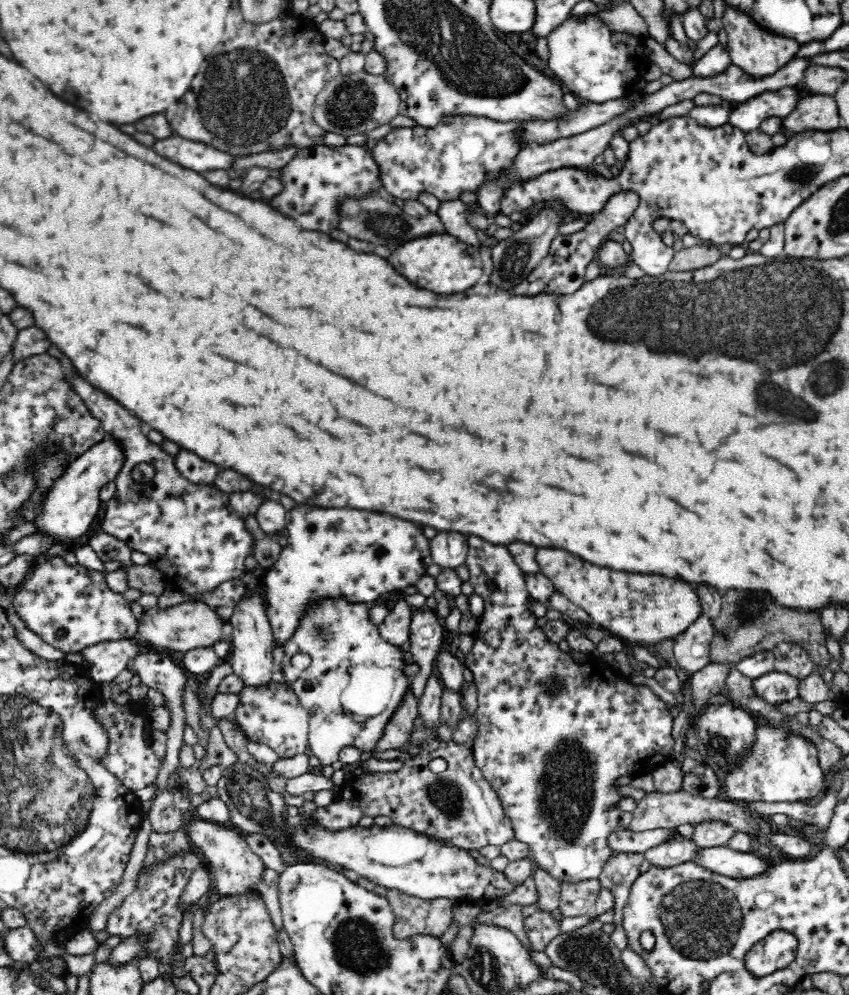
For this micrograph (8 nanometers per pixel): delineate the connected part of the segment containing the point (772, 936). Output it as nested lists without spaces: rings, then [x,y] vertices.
[[[775,930],[759,940],[745,954],[746,969],[756,977],[786,968],[796,959],[798,941],[786,930]]]

